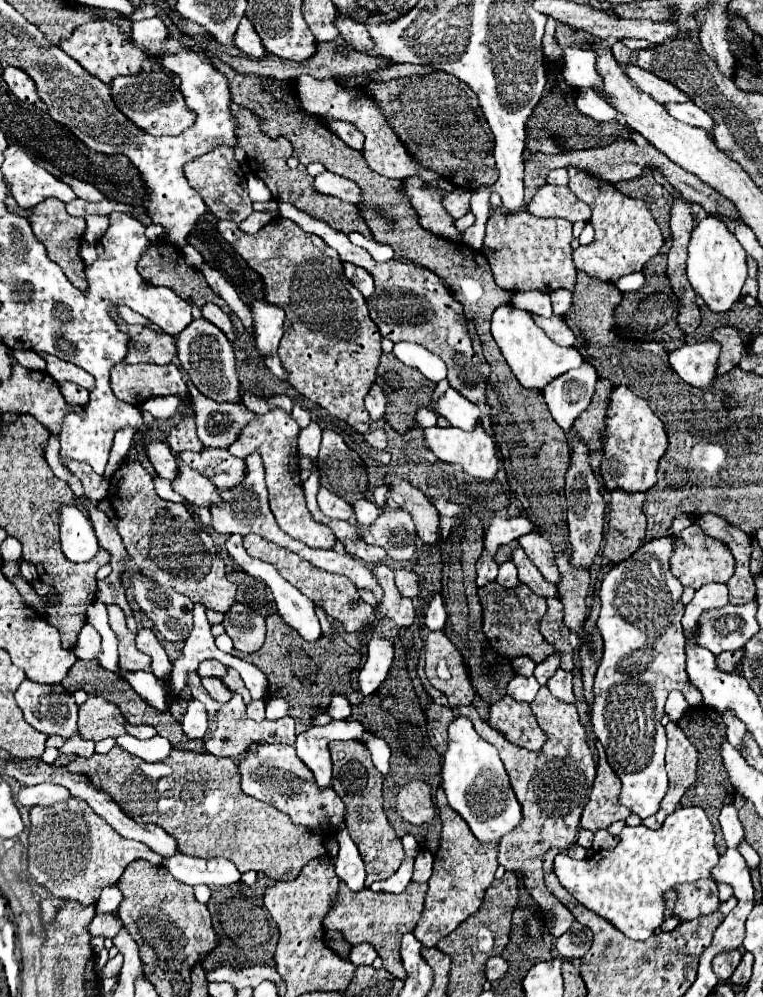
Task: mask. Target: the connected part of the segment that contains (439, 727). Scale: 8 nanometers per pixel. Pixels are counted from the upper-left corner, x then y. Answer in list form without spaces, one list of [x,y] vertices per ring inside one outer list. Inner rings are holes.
[[[433,705],[433,709],[427,711],[427,731],[429,731],[429,743],[435,747],[439,755],[447,751],[449,745],[449,723],[455,721],[455,711],[451,707]]]

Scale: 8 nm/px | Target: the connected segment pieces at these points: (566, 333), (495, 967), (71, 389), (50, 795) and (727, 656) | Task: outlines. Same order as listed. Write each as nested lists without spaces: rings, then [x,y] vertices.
[[[534,314],[534,320],[547,336],[563,347],[573,347],[576,341],[574,333],[567,327],[564,319],[559,316],[544,318]]]
[[[491,957],[491,961],[487,961],[487,979],[497,981],[507,973],[507,969],[509,963],[503,957]]]
[[[59,383],[59,387],[69,405],[83,405],[89,401],[89,391],[75,383]]]
[[[40,784],[36,786],[25,786],[17,793],[17,801],[21,805],[33,807],[33,805],[55,805],[59,801],[71,799],[70,792],[64,788],[51,784]]]
[[[737,649],[737,651],[725,651],[725,653],[717,655],[715,661],[717,661],[717,667],[721,671],[725,671],[725,673],[737,673],[737,669],[743,663],[743,657],[745,657],[743,649]]]

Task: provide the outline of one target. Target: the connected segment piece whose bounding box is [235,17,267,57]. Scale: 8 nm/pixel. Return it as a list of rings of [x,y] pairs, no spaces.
[[[243,17],[243,21],[239,23],[235,45],[237,45],[243,53],[247,53],[247,55],[251,55],[251,57],[265,57],[265,55],[267,55],[267,49],[265,49],[263,43],[261,43],[261,37],[259,37],[257,31],[253,29],[251,21],[245,19],[245,17]]]

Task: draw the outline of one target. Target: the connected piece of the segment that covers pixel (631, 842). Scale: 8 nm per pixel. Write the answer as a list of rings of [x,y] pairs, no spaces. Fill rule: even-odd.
[[[677,807],[657,831],[645,825],[625,827],[617,847],[593,853],[589,859],[575,861],[559,853],[555,857],[555,875],[589,911],[611,921],[627,937],[645,941],[655,935],[655,929],[665,921],[665,891],[675,885],[695,883],[701,877],[711,879],[711,871],[717,863],[715,829],[707,813],[701,807]]]

